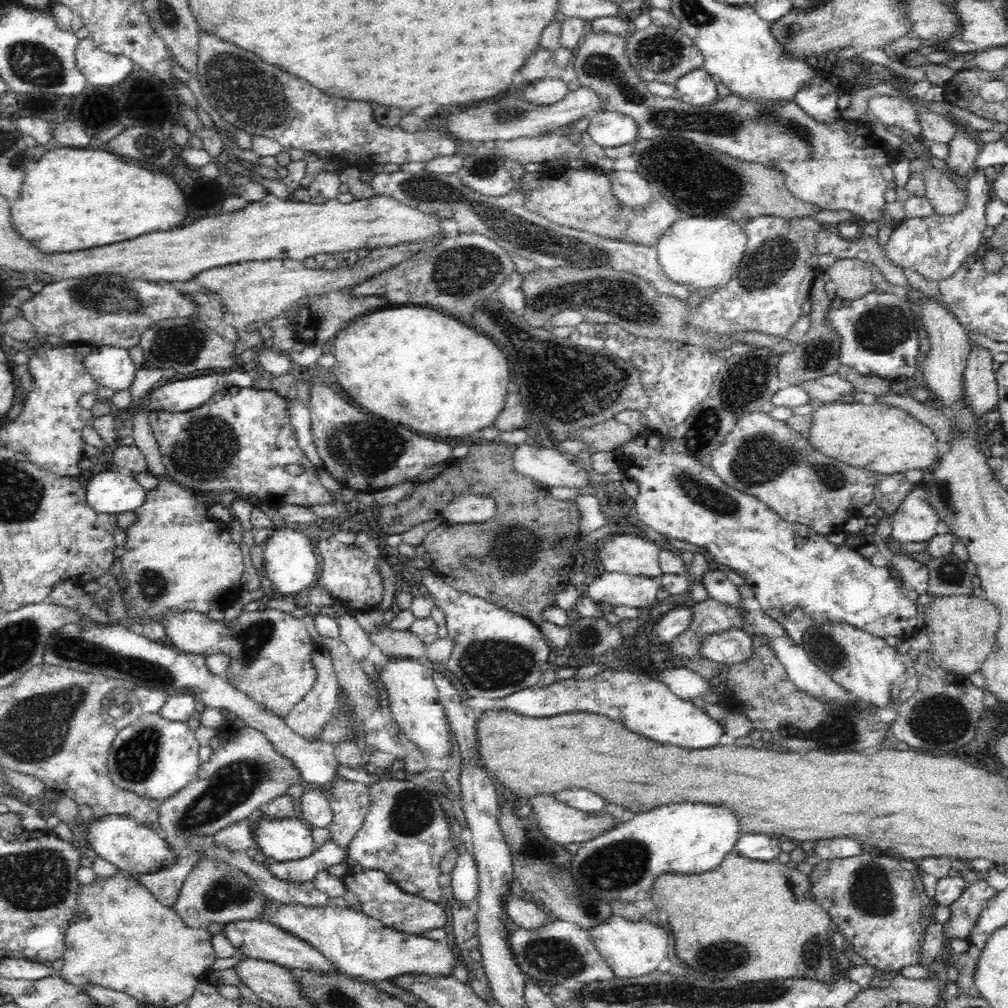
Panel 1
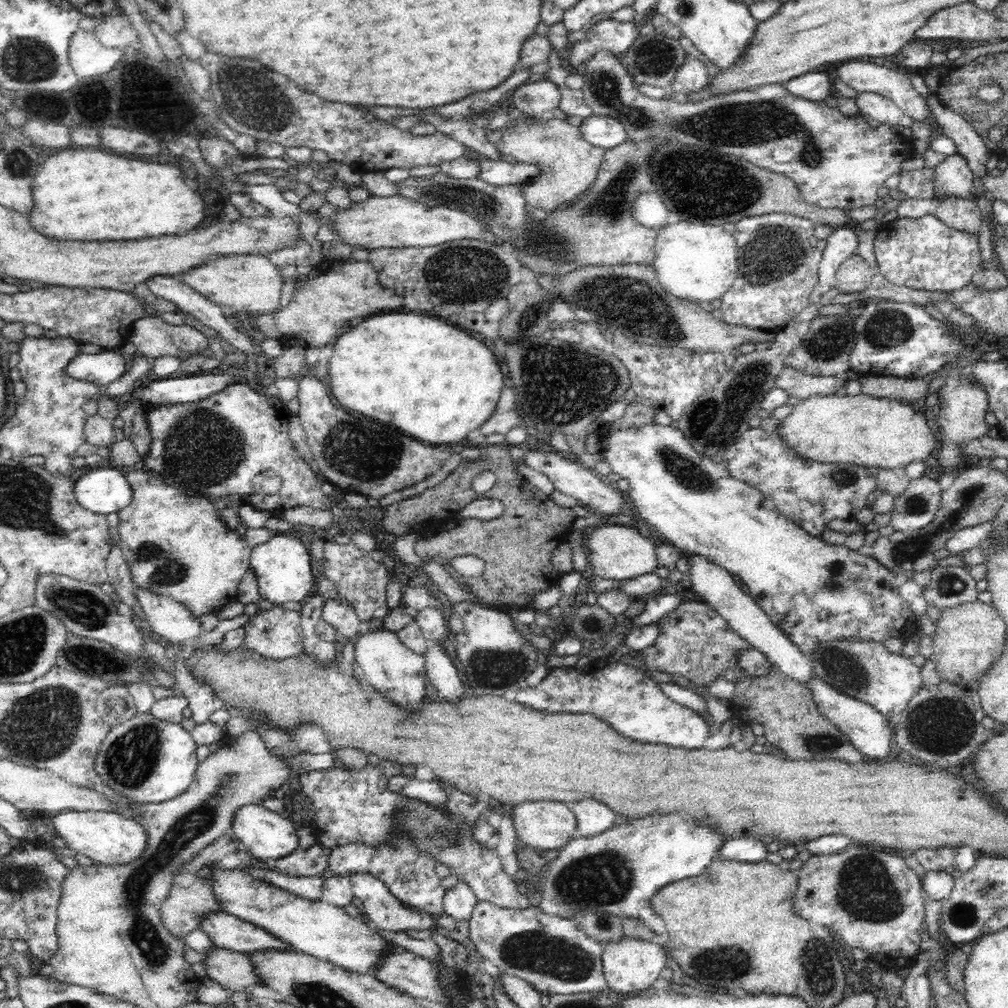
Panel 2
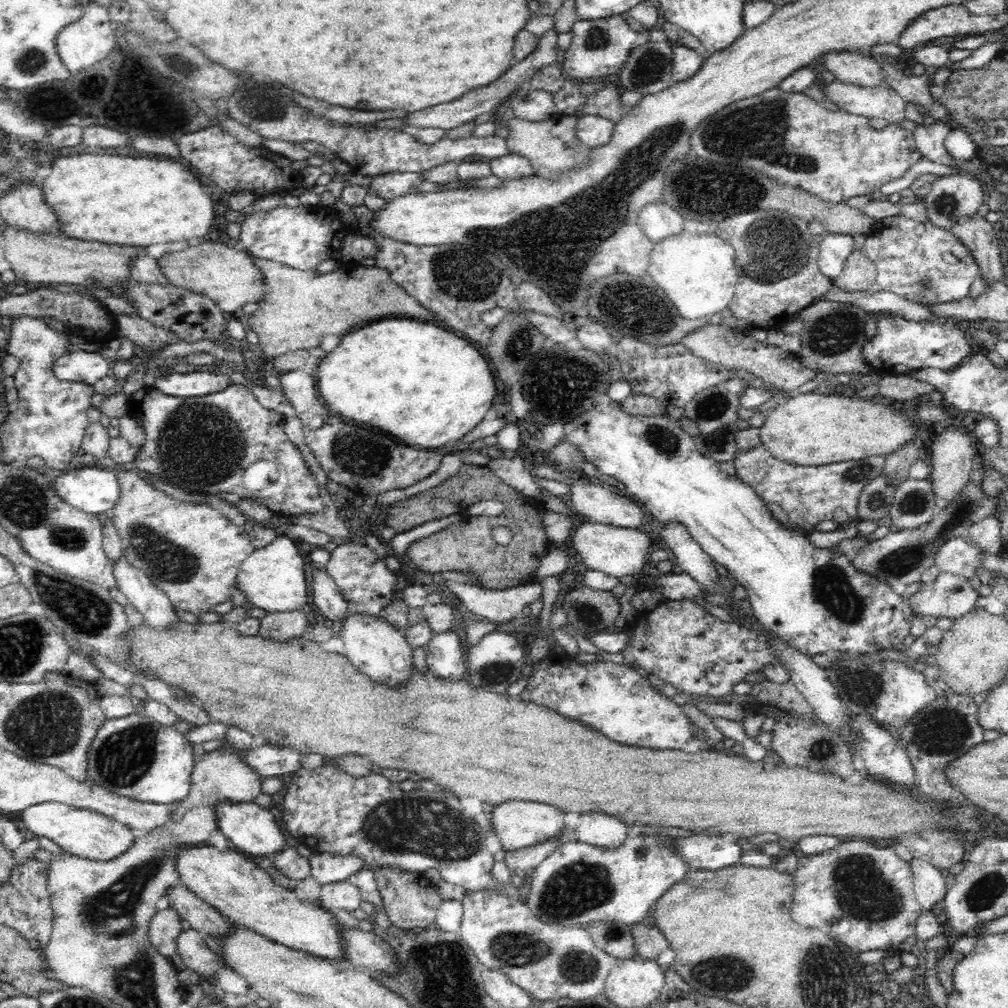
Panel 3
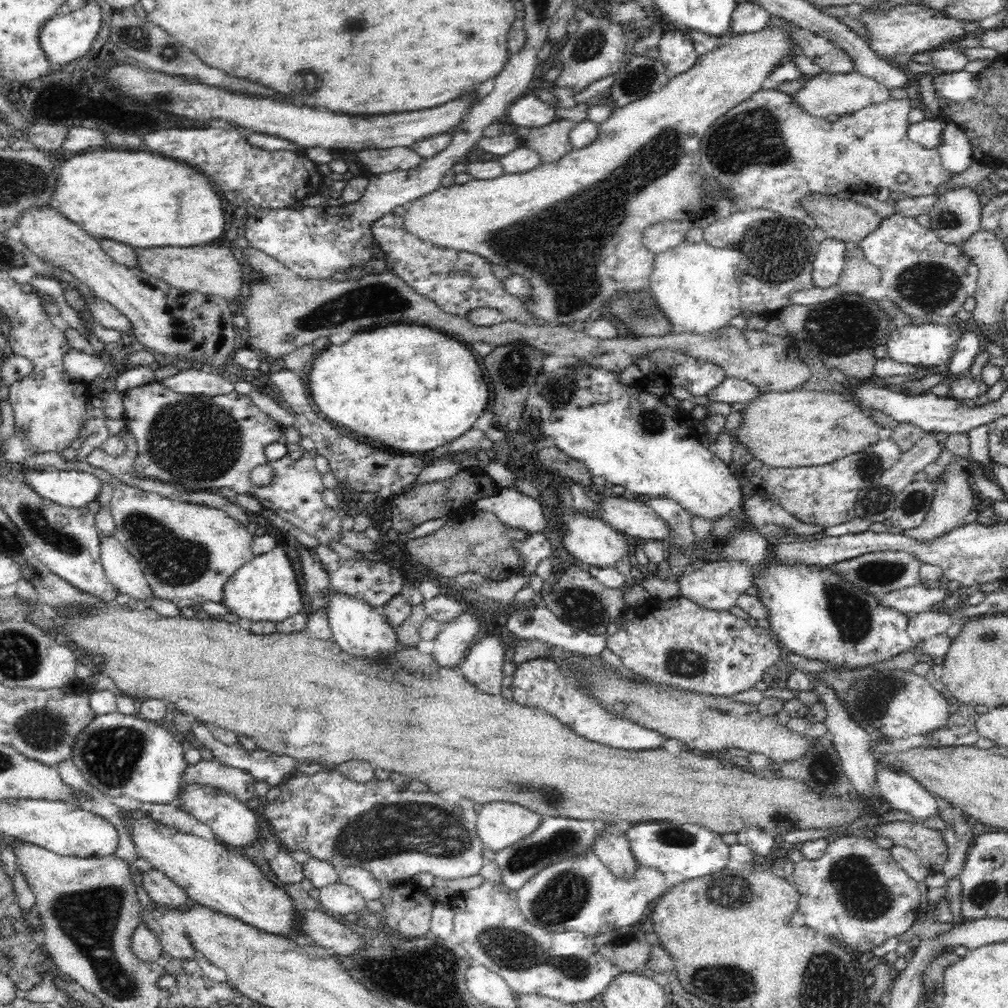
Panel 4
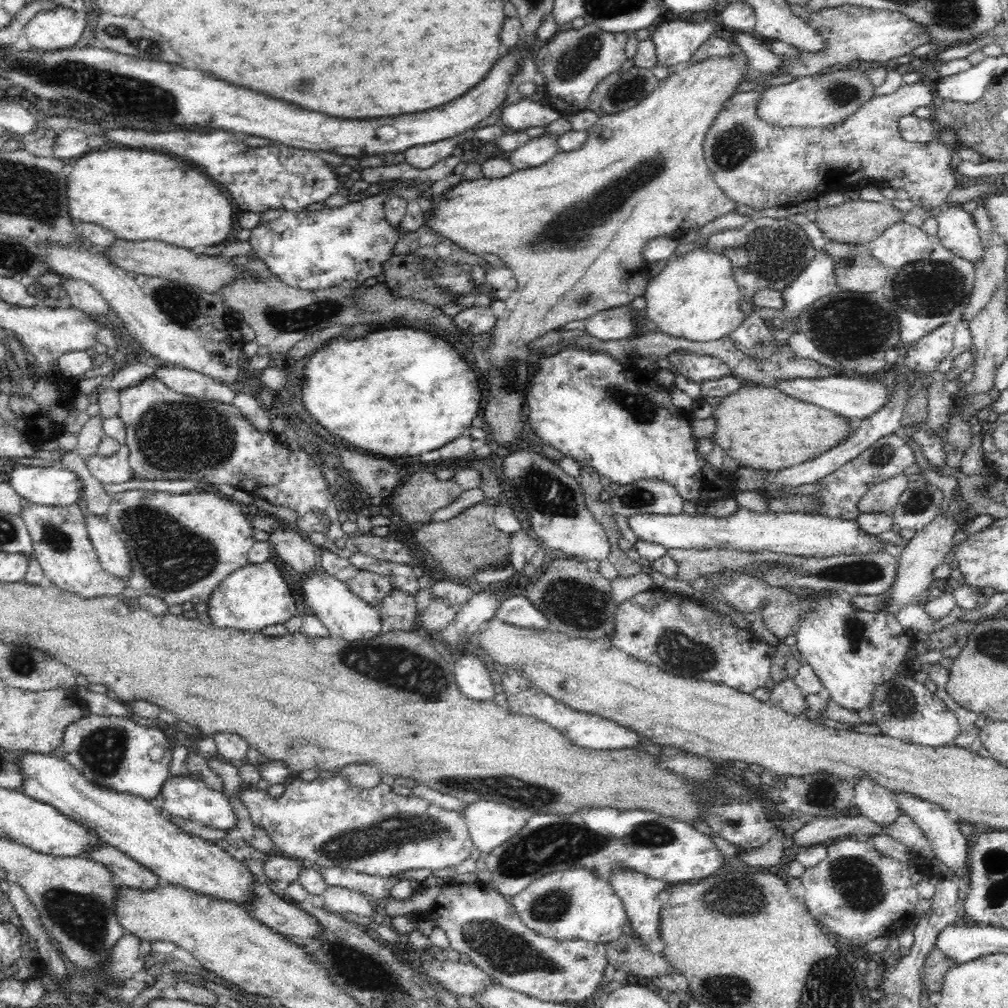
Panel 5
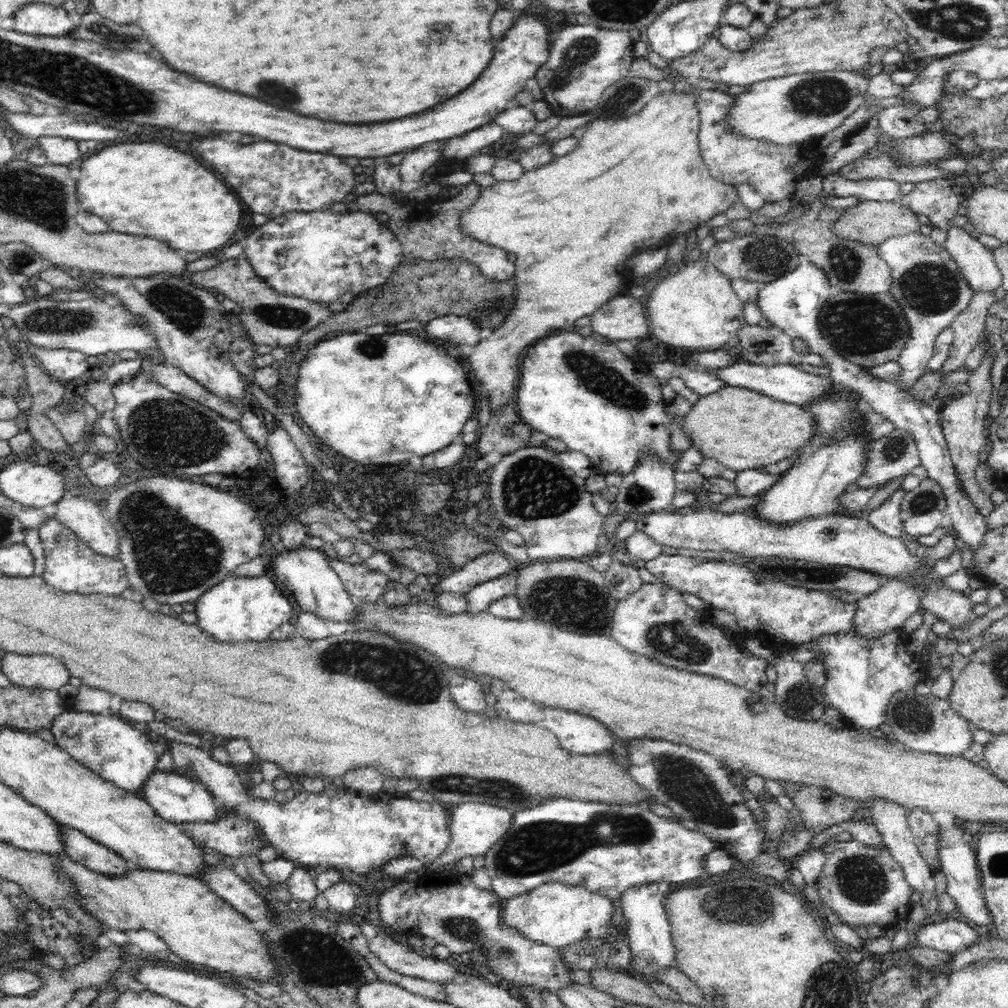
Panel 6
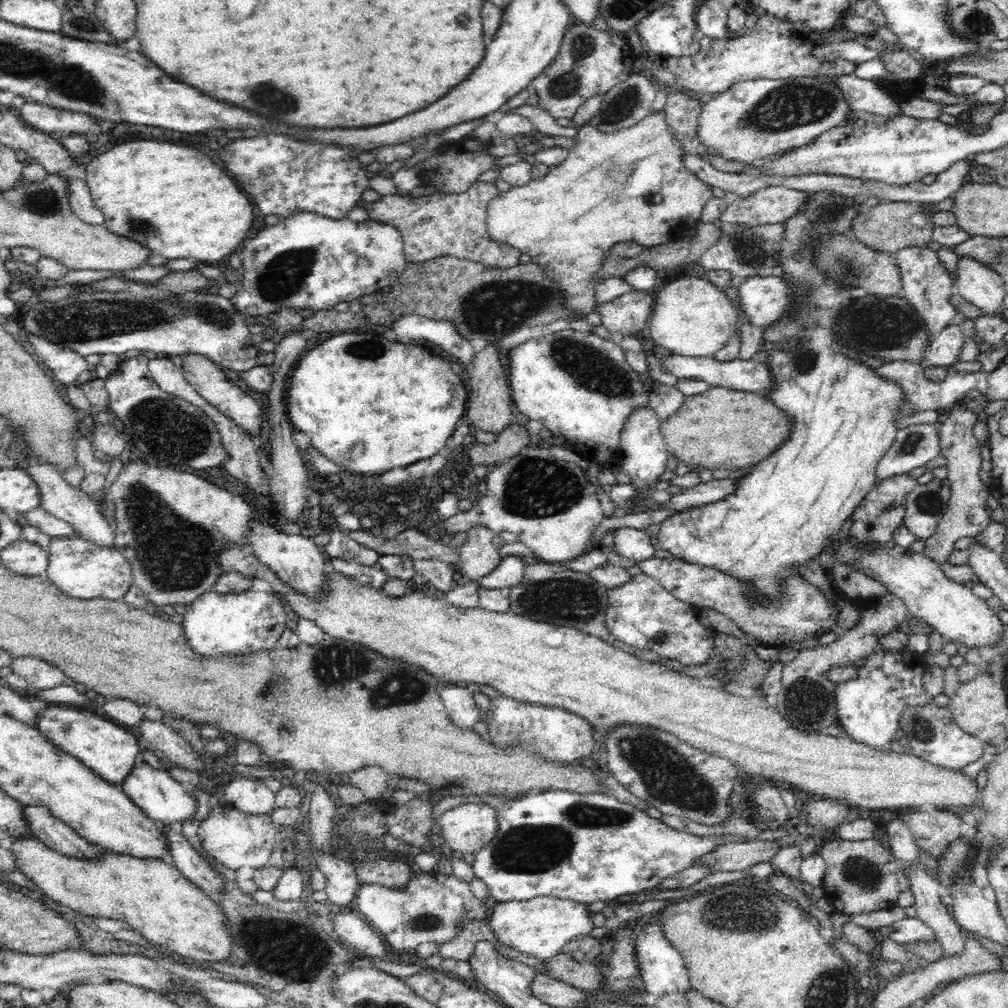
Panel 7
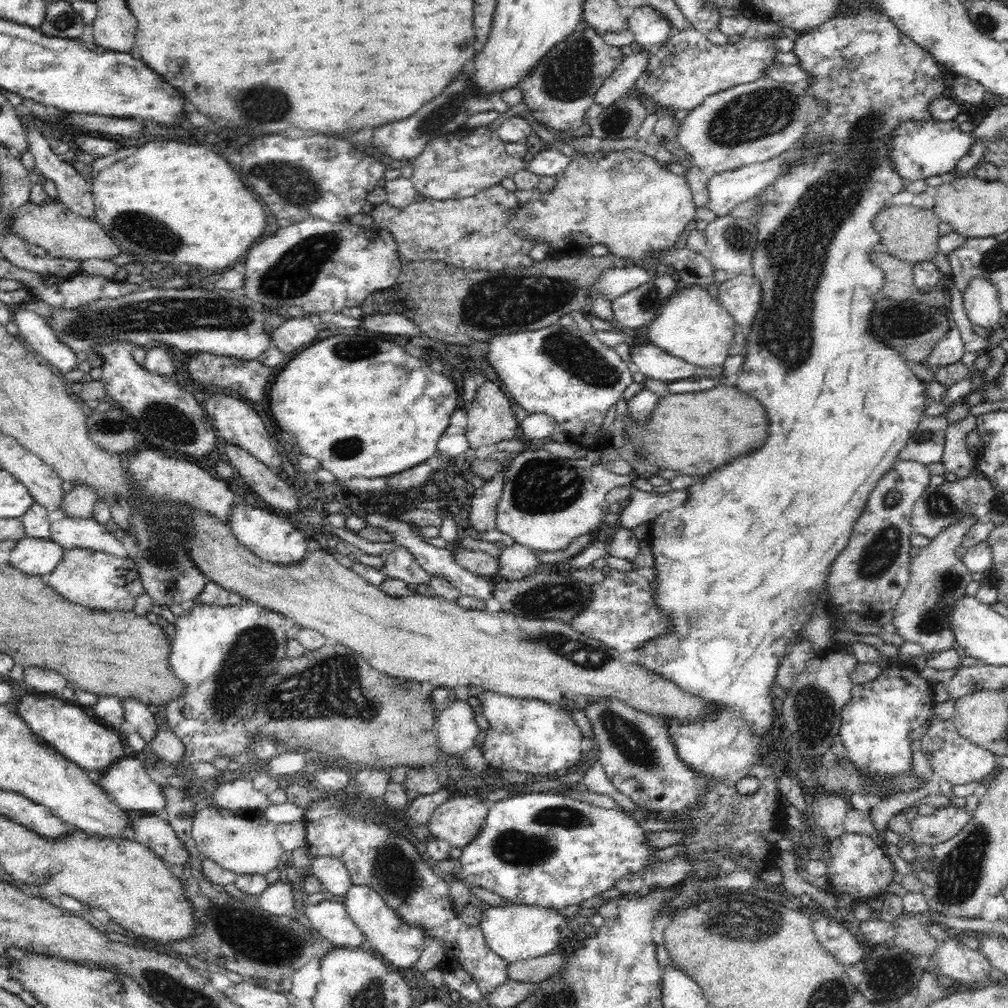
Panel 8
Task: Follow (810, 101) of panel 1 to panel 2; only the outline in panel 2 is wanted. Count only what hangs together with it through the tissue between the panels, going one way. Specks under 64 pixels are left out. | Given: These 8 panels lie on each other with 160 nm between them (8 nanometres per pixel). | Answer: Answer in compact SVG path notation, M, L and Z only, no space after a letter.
M820 71L801 74L784 85L792 95L816 102L824 102L824 99L830 97L833 91L830 76Z

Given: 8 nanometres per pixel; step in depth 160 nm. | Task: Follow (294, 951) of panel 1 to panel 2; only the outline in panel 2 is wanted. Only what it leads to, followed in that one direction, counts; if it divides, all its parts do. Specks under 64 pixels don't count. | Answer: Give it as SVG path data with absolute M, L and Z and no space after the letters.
M225 911L202 915L200 929L208 934L214 947L227 948L246 955L259 950L289 951L293 949L263 928L240 920L237 916L227 914Z

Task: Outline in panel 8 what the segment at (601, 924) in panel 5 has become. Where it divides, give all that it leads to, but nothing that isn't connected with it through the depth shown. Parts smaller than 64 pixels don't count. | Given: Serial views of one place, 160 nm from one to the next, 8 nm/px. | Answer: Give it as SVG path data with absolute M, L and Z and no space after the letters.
M514 904L505 906L491 906L482 911L479 927L481 928L487 946L506 962L518 962L518 960L528 960L538 958L553 953L558 946L561 937L558 934L558 926L562 924L572 924L574 920L554 912L554 908L540 908L540 906L526 906L524 904Z

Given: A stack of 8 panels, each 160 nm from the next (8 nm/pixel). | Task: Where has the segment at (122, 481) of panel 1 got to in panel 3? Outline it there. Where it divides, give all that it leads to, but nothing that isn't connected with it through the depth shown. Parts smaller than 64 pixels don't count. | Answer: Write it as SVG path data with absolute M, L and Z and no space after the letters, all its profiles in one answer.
M99 465L73 467L70 472L57 476L50 481L52 490L55 490L55 493L64 499L64 502L75 507L77 511L83 510L93 515L105 512L109 508L114 508L121 493L114 469L104 468Z

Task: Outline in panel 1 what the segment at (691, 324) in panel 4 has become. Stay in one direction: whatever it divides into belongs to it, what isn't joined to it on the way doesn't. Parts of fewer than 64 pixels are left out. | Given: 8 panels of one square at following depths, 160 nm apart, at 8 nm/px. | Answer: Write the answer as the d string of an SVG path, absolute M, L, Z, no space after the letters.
M726 215L683 218L669 226L656 244L657 257L666 277L674 283L697 290L726 285L738 274L743 259L747 236L736 220Z

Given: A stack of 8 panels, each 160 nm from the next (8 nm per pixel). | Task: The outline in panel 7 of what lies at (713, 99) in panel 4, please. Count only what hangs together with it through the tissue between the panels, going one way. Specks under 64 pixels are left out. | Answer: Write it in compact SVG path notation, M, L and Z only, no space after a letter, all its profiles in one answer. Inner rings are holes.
M663 111L661 113L650 113L640 119L640 122L636 122L634 126L620 128L620 130L612 133L599 130L599 128L588 123L578 127L578 134L576 134L575 139L577 144L568 152L564 162L559 166L550 167L548 174L544 177L533 178L529 184L524 186L512 186L502 196L498 194L497 198L489 203L485 226L488 229L490 239L510 245L520 250L521 253L528 254L531 257L530 262L540 265L541 269L545 270L545 274L549 274L549 278L557 283L560 292L561 290L566 292L566 307L574 308L576 312L580 312L580 316L584 314L586 317L595 309L594 289L596 284L603 281L599 278L600 268L602 268L603 262L612 256L610 252L612 246L618 244L618 242L636 242L640 246L650 248L668 241L682 241L684 232L688 228L692 228L701 219L704 206L714 198L714 194L710 190L710 185L700 180L694 172L686 169L685 164L682 164L682 154L686 154L684 153L684 146L680 143L679 136L674 135L671 127L667 125L666 114ZM486 346L482 352L474 354L474 368L472 368L472 388L467 400L466 418L470 419L474 430L484 430L492 434L500 434L506 426L514 424L515 407L510 398L510 385L506 378L506 370L500 364L500 350L498 346Z

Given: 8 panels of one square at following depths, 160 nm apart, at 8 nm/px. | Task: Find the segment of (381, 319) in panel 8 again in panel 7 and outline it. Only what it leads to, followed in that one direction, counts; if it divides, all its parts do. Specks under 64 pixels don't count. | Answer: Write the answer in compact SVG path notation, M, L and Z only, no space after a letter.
M404 315L391 322L388 334L404 345L414 343L438 344L446 352L460 358L466 368L472 366L476 350L465 336L458 334L456 328L447 320L432 320L420 315Z

